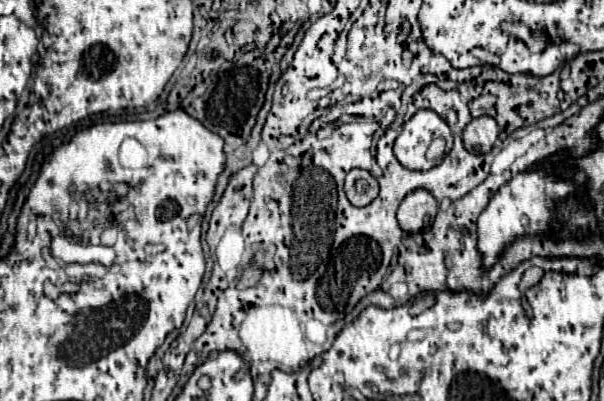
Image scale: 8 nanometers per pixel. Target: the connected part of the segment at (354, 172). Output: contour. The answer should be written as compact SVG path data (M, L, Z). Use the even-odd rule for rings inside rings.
M352 169L345 178L345 194L356 207L370 204L379 193L379 185L368 170Z

